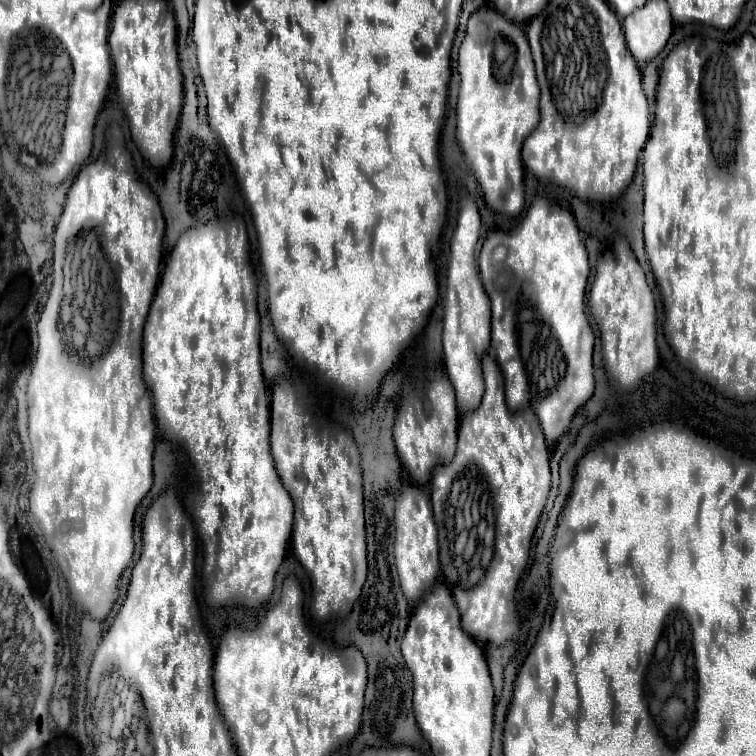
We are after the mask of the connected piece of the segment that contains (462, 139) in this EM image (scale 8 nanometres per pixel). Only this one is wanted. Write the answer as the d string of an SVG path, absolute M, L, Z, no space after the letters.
M482 6L472 12L458 58L460 94L456 136L472 166L490 210L518 214L524 206L522 142L540 120L540 86L528 40L518 24L504 20L494 8Z

